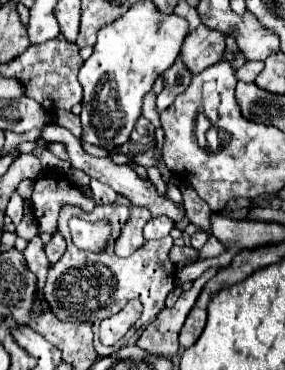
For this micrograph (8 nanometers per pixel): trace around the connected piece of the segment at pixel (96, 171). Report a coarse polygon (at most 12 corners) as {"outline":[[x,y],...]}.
{"outline":[[46,123],[42,141],[62,143],[70,165],[110,185],[152,215],[184,217],[128,165],[96,159],[68,129]]}

